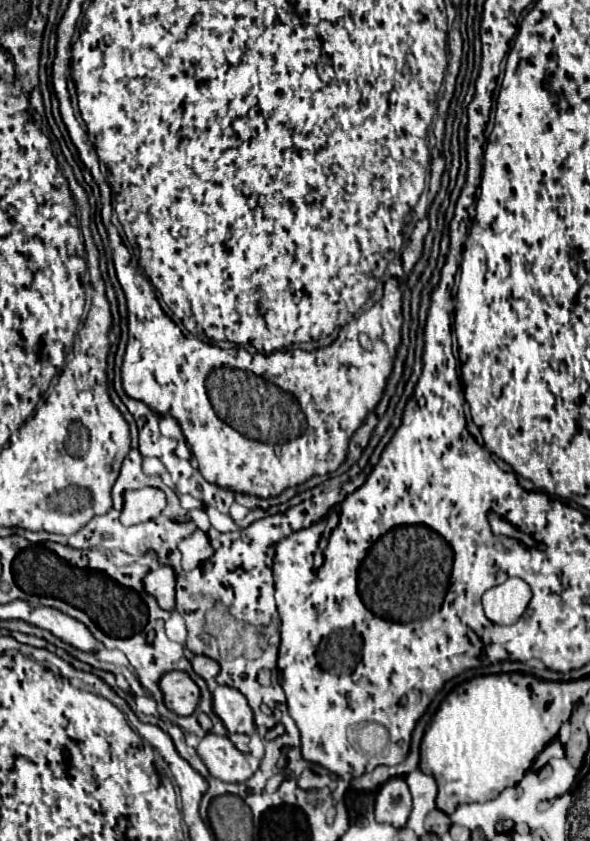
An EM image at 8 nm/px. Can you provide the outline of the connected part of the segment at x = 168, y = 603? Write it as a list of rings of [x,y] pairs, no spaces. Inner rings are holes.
[[[159,566],[157,570],[151,570],[145,576],[145,590],[151,596],[155,596],[155,600],[163,610],[175,608],[175,584],[177,576],[171,566]]]

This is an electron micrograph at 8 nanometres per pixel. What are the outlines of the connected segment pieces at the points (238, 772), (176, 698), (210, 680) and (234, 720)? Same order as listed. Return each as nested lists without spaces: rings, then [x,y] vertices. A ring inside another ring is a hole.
[[[205,736],[197,748],[211,776],[223,782],[245,782],[257,768],[259,760],[251,754],[243,754],[227,736]]]
[[[167,672],[161,678],[165,704],[179,716],[191,716],[199,704],[199,686],[185,672]]]
[[[195,656],[195,658],[191,660],[191,664],[193,664],[193,670],[195,670],[201,678],[205,678],[209,691],[213,692],[218,687],[215,678],[217,674],[219,674],[219,670],[221,670],[219,664],[217,664],[217,660],[207,658],[207,656]]]
[[[219,686],[213,692],[213,710],[223,720],[225,728],[229,732],[241,732],[241,734],[253,734],[255,722],[253,722],[253,710],[247,704],[247,698],[229,686]]]

